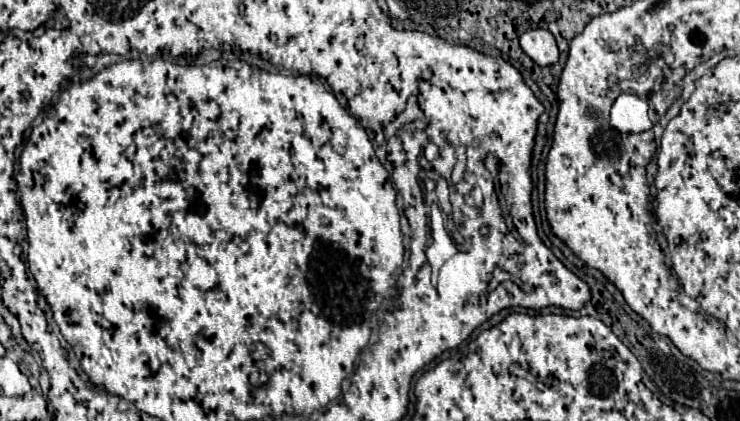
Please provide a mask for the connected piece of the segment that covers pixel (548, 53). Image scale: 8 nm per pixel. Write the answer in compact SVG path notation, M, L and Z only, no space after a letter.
M528 30L520 36L522 50L538 66L552 66L558 62L558 46L550 30Z

